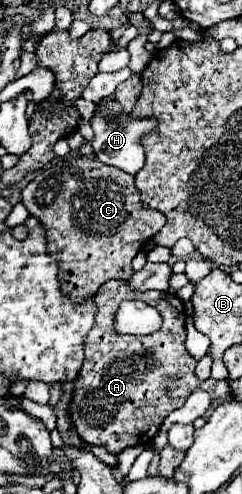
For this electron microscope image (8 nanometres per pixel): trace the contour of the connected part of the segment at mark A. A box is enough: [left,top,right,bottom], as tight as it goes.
[71,281,207,455]

